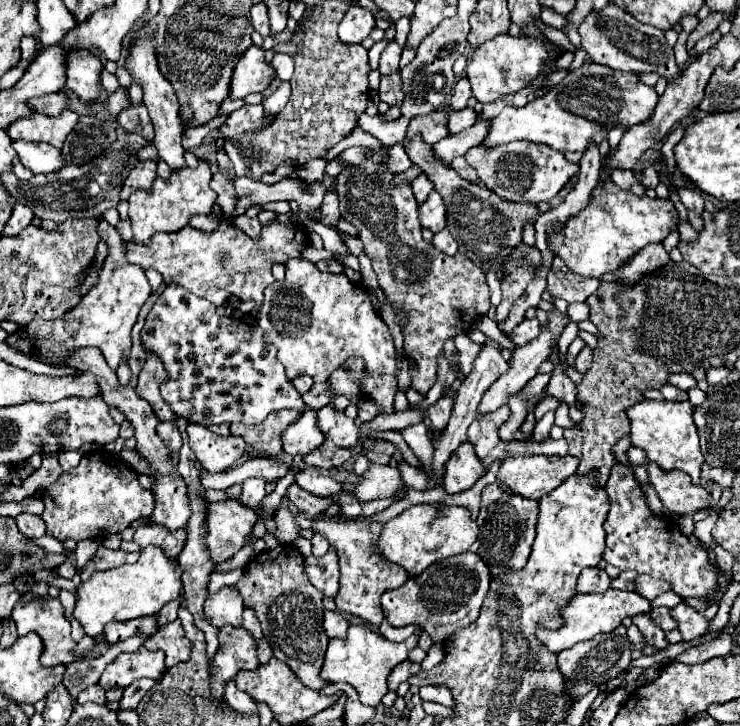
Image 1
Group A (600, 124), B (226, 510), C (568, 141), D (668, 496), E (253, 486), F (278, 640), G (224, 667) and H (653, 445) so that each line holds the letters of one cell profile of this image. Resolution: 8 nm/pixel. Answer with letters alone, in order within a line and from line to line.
A C
B
D
E
F
G
H

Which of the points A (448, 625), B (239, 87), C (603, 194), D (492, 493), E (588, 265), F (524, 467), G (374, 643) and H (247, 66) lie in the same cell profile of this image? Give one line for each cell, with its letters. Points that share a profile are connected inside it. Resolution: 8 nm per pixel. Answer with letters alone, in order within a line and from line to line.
A
B H
C E
D
F
G

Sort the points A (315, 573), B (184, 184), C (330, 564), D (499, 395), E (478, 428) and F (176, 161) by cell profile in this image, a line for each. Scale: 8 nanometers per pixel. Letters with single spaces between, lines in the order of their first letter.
A C
B
D
E
F

